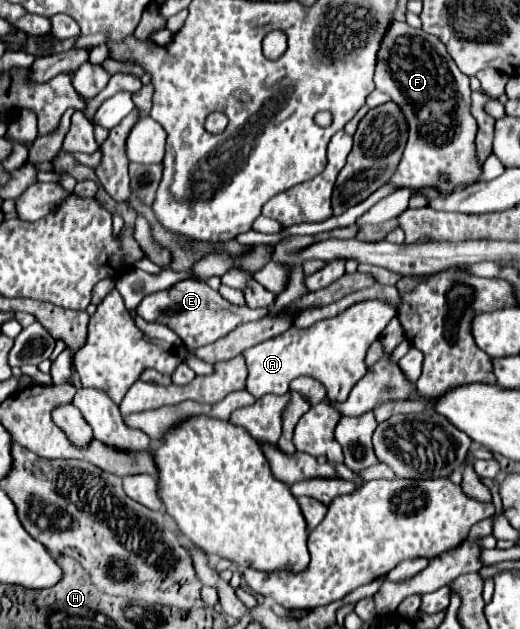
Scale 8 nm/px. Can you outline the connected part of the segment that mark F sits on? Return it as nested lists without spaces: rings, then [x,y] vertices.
[[[392,19],[378,49],[374,83],[378,91],[386,93],[402,109],[408,121],[408,143],[398,163],[398,169],[390,177],[388,185],[410,187],[410,189],[432,187],[440,195],[450,195],[458,187],[468,187],[478,183],[482,175],[482,163],[478,161],[476,143],[474,143],[478,133],[478,123],[470,113],[470,105],[472,105],[470,79],[458,69],[458,65],[452,61],[450,53],[446,51],[446,47],[440,43],[438,37],[422,29],[414,29],[408,23],[400,23]]]

